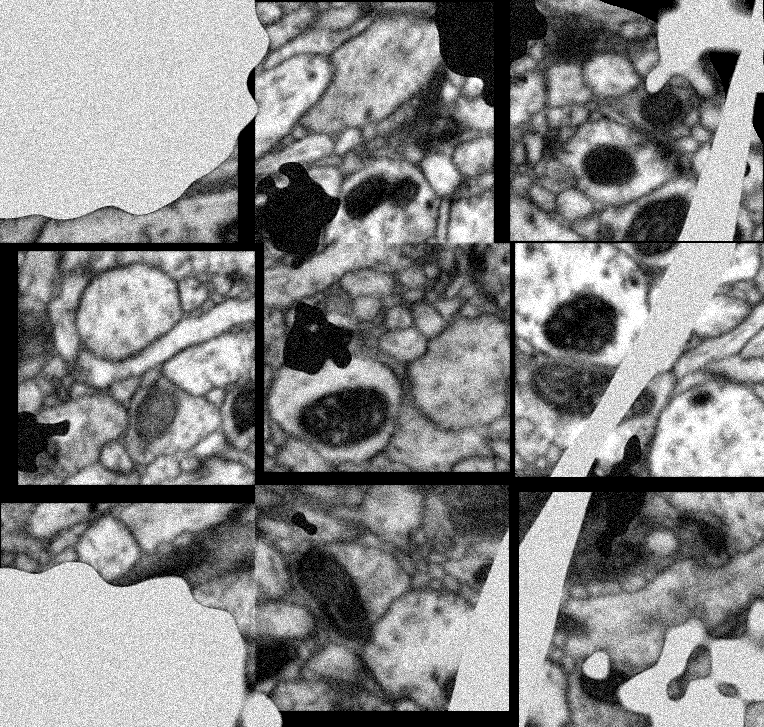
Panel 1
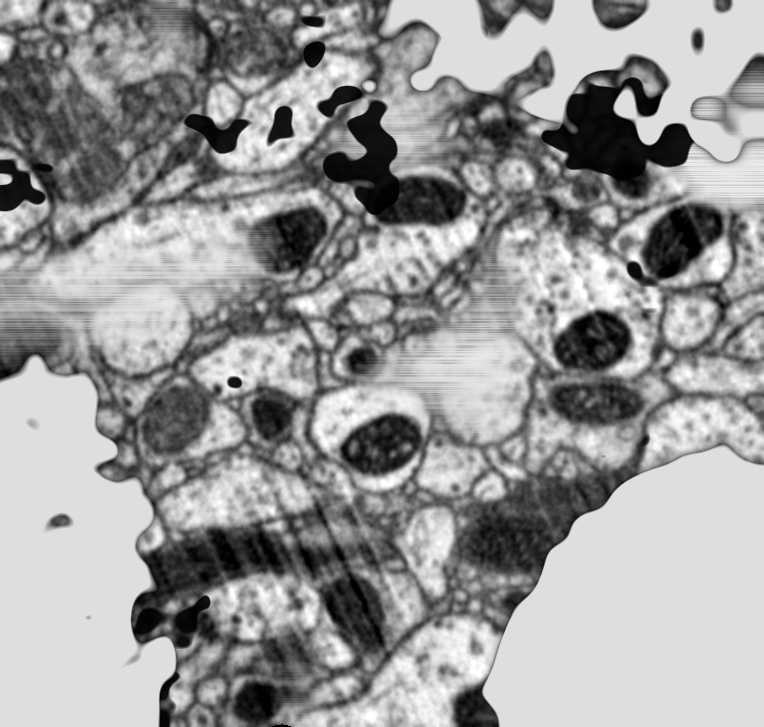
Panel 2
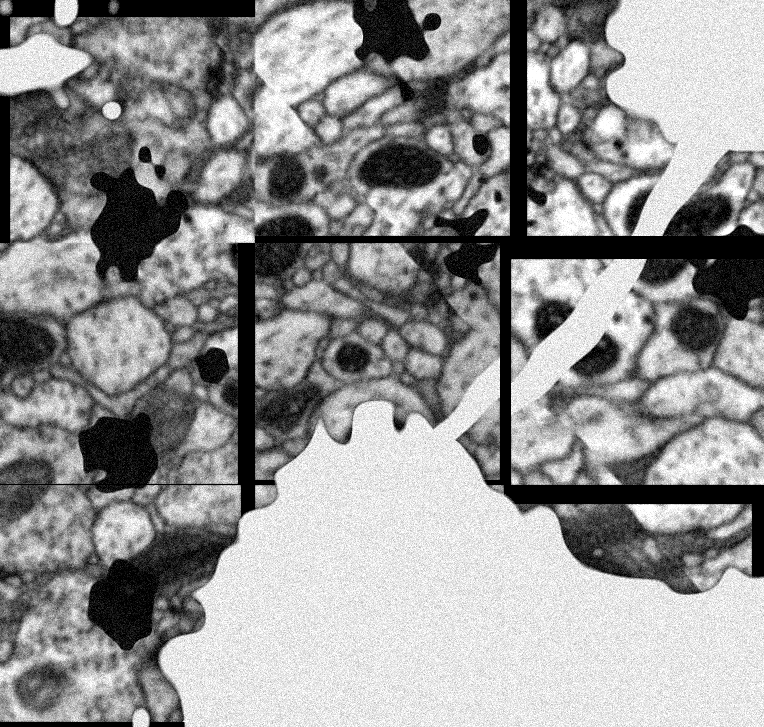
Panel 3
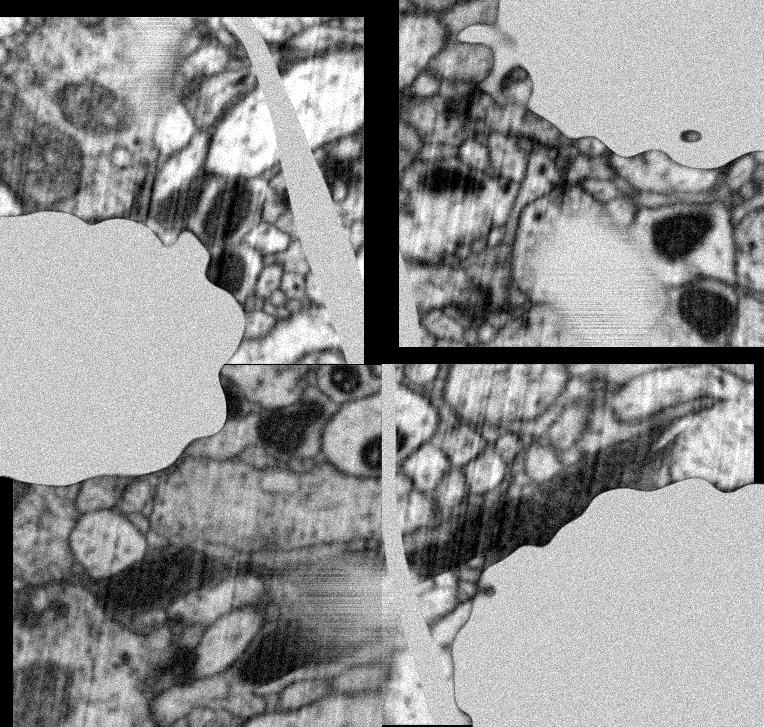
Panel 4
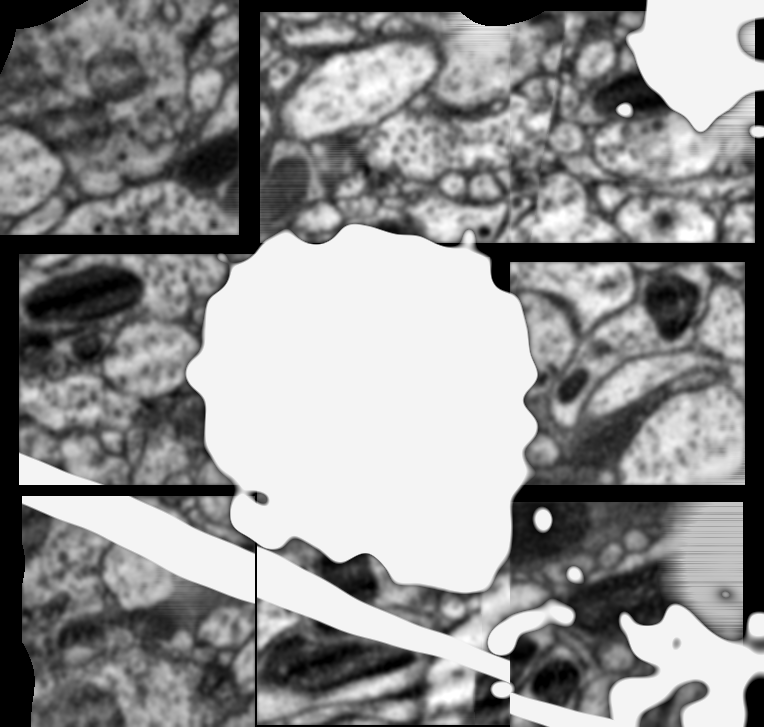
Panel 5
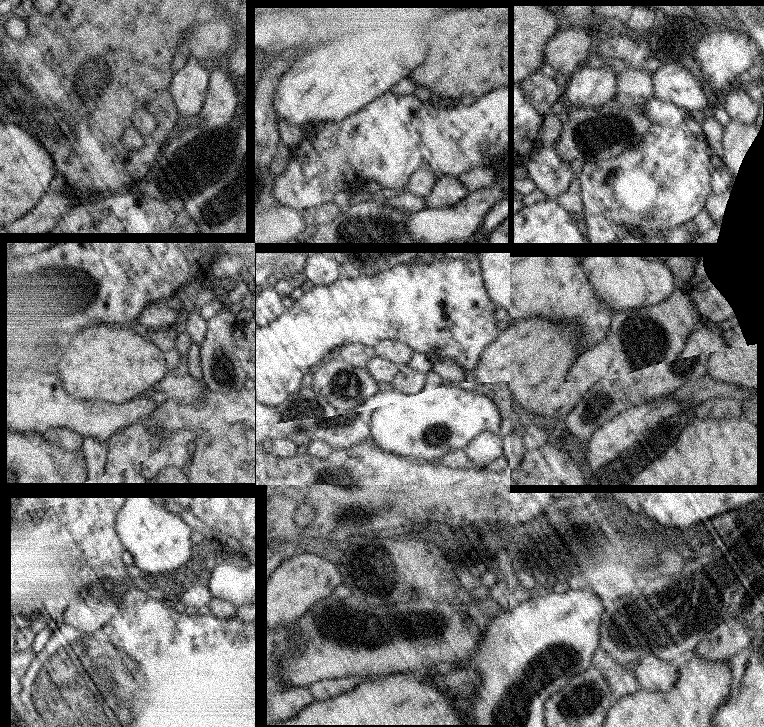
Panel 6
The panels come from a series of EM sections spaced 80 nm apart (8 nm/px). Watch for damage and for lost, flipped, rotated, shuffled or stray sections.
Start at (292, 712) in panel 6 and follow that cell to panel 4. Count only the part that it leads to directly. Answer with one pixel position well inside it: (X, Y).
(298, 694)

